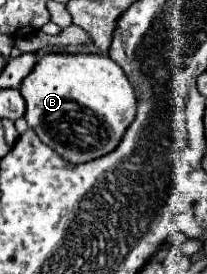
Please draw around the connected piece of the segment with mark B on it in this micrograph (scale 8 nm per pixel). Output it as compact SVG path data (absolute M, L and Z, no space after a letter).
M45 53L19 87L25 99L25 119L37 137L71 163L85 163L115 149L127 125L135 119L135 91L123 69L107 55L97 53Z

